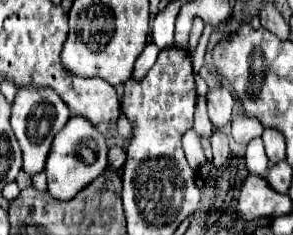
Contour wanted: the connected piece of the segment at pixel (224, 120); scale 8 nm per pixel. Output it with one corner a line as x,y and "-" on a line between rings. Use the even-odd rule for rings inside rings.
215,87
207,93
207,111
209,119
215,129
227,129
231,125
231,113
233,113
233,97
227,87

